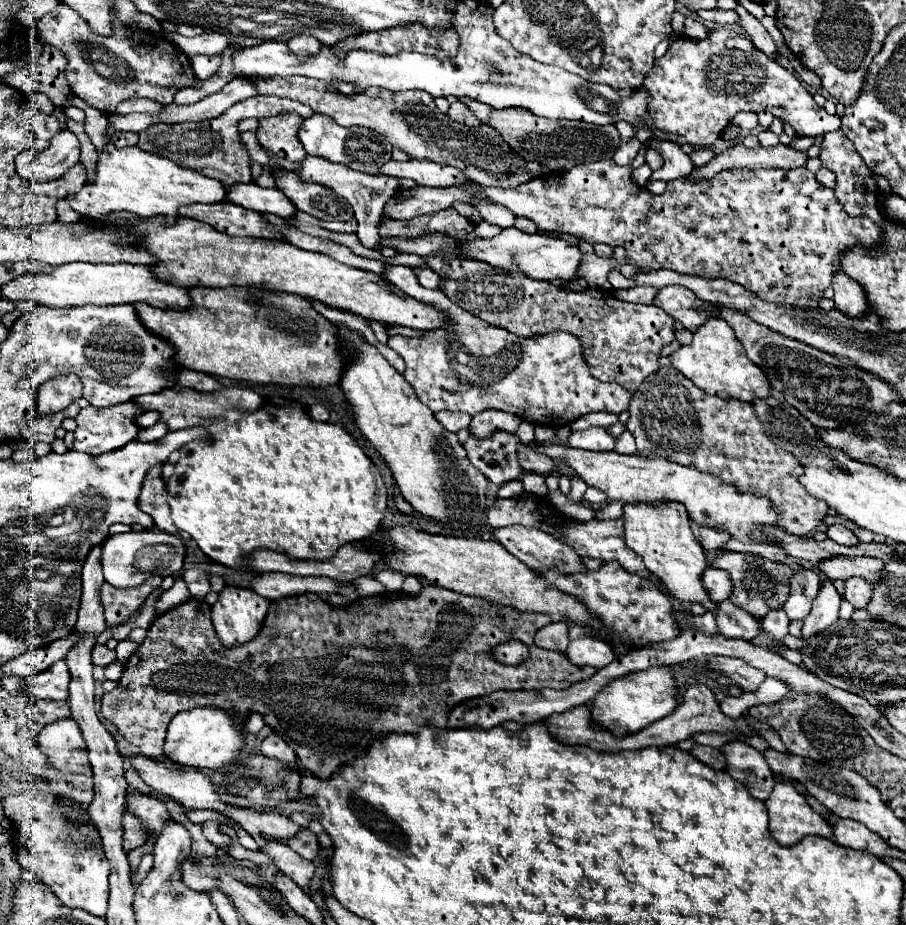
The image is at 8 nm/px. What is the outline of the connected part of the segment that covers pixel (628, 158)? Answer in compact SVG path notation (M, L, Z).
M633 138L629 144L621 144L621 148L615 152L613 160L615 160L619 166L627 166L627 164L631 164L631 162L635 160L635 156L637 156L639 148L641 148L639 140L637 140L637 138Z

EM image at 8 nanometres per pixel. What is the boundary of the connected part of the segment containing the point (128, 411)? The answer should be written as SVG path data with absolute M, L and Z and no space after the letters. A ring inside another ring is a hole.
M135 400L117 404L117 406L109 406L109 408L95 408L95 406L81 408L81 412L75 416L75 422L77 422L75 450L91 454L91 456L99 456L99 454L123 448L123 444L137 440L141 426L135 420L141 414L143 412L139 412L139 404L135 404Z

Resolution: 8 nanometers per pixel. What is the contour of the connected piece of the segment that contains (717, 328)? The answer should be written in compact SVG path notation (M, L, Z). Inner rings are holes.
M721 318L707 320L707 324L703 324L693 334L693 342L689 346L681 346L677 352L671 354L671 364L703 392L719 396L723 400L733 398L751 404L755 398L771 396L771 384L765 372L747 358L743 344L737 340L729 324Z

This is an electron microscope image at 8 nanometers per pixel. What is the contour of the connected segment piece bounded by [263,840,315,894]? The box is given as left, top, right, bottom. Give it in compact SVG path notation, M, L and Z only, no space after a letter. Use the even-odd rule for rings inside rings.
M267 840L267 846L265 846L263 852L269 854L273 858L275 866L281 868L281 872L287 874L295 884L299 884L299 888L303 888L307 894L311 892L311 878L315 874L313 862L301 858L285 842Z

